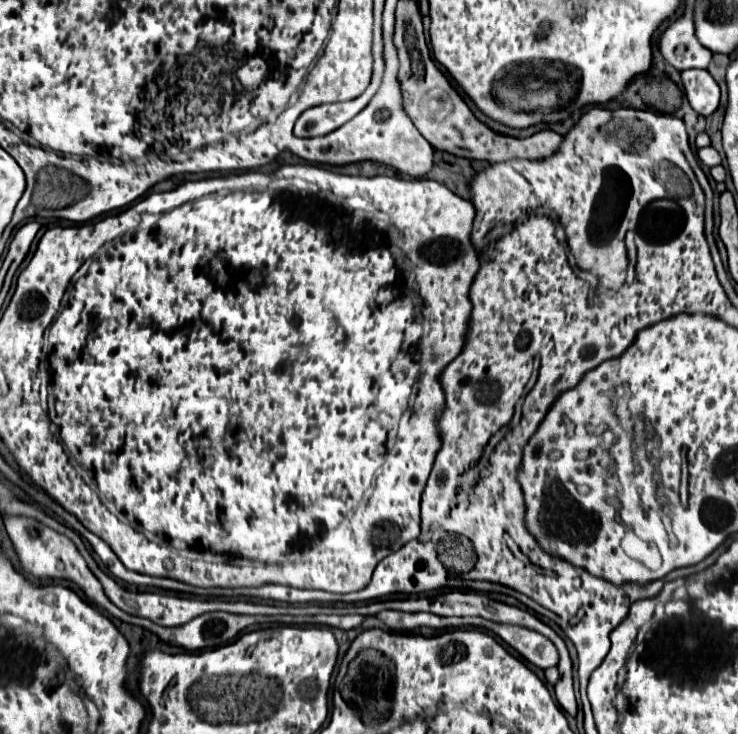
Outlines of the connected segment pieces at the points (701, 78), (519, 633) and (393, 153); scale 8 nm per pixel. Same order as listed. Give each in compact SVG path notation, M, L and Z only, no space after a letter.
M706 69L682 71L684 91L694 111L700 115L712 115L720 103L720 87Z
M462 617L460 627L482 627L498 637L502 637L512 649L516 649L526 661L540 669L556 667L558 665L558 651L552 645L552 641L536 631L530 631L526 627L514 627L504 623L492 623L480 617Z
M396 49L392 51L394 51L392 59L386 59L386 71L382 77L382 85L376 91L376 97L372 97L372 105L368 105L368 109L364 109L360 117L354 117L348 125L342 125L336 131L336 135L332 135L334 139L326 137L326 159L324 159L326 163L324 165L350 165L350 163L360 163L360 161L378 161L416 179L424 177L428 169L432 169L434 149L418 133L418 129L412 125L412 121L402 109L400 85L396 79L398 59L396 59Z

